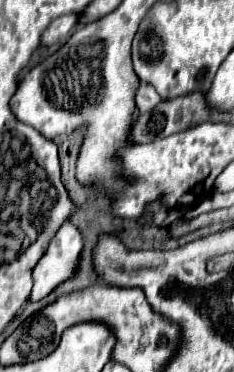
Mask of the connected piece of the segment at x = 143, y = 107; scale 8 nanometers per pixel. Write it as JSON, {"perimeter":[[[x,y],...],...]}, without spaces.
{"perimeter":[[[140,80],[138,94],[136,94],[138,112],[150,112],[150,110],[154,110],[154,106],[158,106],[158,102],[162,102],[162,98],[156,94],[156,90],[150,84]]]}

